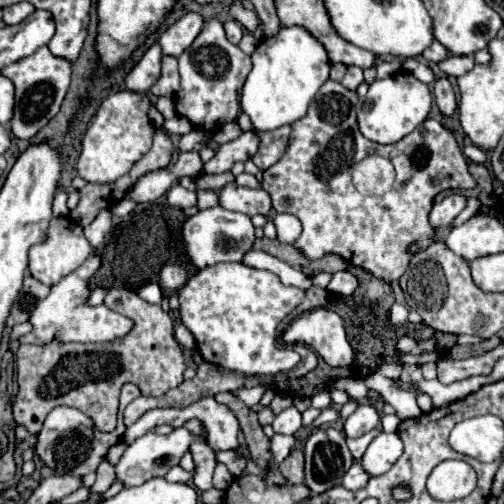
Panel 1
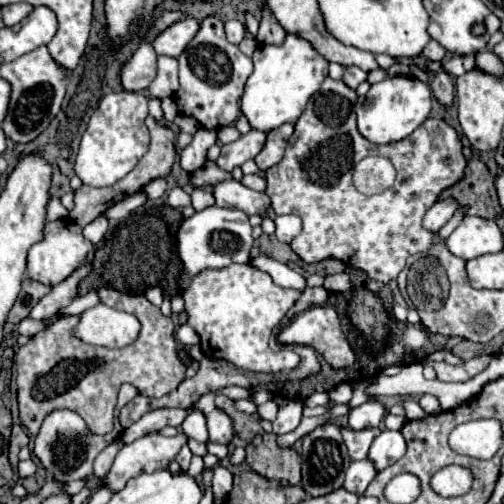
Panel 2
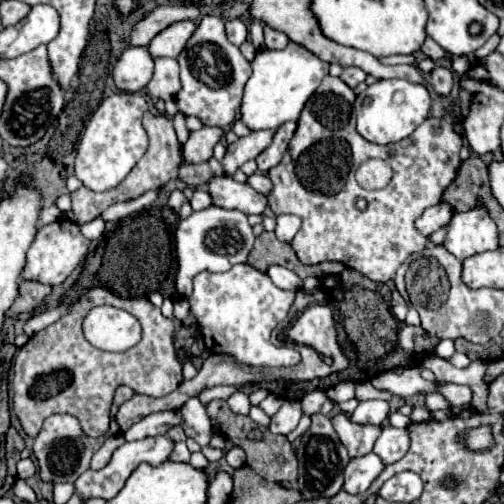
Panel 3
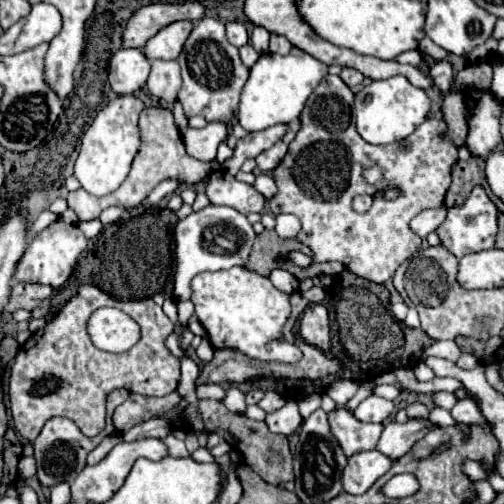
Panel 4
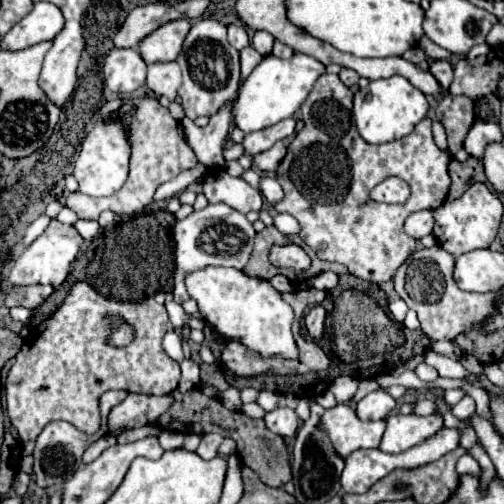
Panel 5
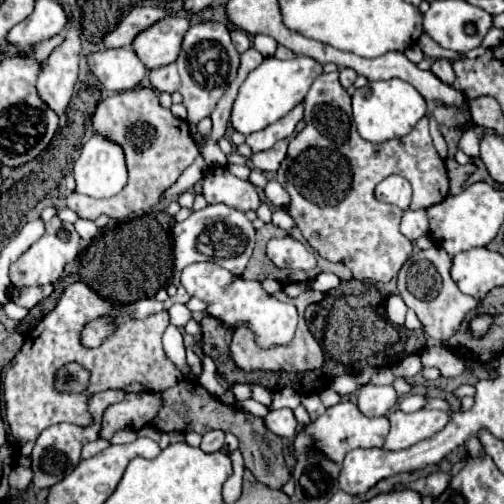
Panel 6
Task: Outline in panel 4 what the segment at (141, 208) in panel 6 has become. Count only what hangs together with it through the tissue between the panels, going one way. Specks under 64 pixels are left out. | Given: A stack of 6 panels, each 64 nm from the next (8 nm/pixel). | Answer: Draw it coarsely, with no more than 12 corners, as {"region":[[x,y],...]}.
{"region":[[168,108],[140,112],[140,150],[108,196],[68,194],[78,220],[132,210],[168,178],[196,184],[214,170],[192,158]]}

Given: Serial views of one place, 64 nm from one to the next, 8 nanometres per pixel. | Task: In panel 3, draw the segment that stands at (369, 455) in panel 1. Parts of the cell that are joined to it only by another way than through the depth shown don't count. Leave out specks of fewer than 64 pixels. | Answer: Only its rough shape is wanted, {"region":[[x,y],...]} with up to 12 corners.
{"region":[[386,424],[374,452],[392,464],[408,452],[410,430]]}

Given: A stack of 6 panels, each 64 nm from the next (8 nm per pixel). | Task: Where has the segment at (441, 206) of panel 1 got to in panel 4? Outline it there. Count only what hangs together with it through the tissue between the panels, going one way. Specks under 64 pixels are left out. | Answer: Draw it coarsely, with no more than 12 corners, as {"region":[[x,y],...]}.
{"region":[[446,206],[420,212],[410,230],[426,238],[444,222]]}

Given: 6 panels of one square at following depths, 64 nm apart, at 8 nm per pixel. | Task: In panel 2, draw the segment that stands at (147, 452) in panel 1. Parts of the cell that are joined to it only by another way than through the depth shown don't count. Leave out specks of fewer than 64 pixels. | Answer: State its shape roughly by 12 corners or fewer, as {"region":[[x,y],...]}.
{"region":[[148,434],[124,444],[104,478],[86,488],[120,492],[142,470],[168,468],[186,434]]}

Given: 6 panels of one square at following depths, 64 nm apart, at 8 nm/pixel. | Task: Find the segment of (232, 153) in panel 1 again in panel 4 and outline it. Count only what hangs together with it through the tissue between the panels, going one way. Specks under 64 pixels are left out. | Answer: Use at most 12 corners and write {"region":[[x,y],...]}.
{"region":[[288,124],[250,132],[238,140],[234,156],[224,162],[228,174],[238,174],[246,158],[256,158],[276,144]]}

